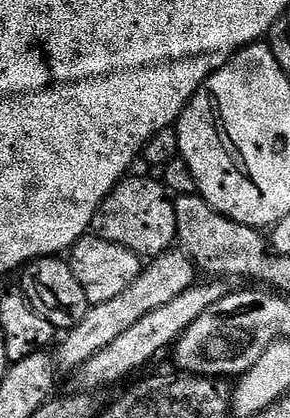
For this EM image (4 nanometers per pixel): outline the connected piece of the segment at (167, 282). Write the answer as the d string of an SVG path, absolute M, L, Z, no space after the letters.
M169 250L163 256L155 257L149 264L152 265L149 268L147 265L135 282L122 294L110 300L99 301L89 307L84 318L65 335L67 337L61 342L57 352L54 352L55 361L61 371L72 372L79 369L94 353L100 352L144 315L166 306L172 299L178 298L180 294L197 283L198 269L188 257L188 253L183 250Z

